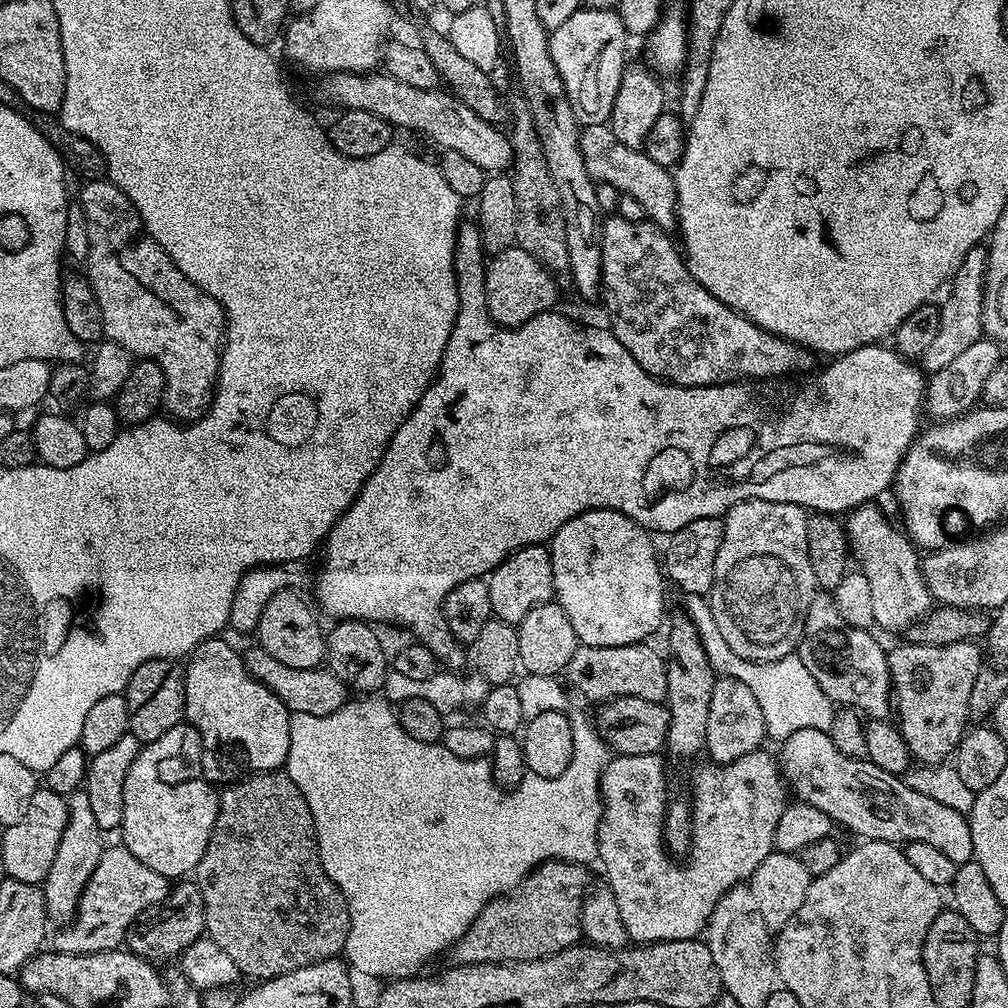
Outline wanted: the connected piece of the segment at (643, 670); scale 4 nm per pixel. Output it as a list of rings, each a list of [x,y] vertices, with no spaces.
[[[641,642],[626,646],[586,646],[574,650],[566,669],[566,677],[588,700],[607,702],[618,698],[646,698],[646,702],[665,703],[668,699],[668,664],[665,657]]]

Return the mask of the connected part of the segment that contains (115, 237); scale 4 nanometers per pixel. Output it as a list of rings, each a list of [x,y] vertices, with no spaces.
[[[107,178],[99,180],[90,180],[81,183],[80,196],[78,203],[82,206],[82,214],[86,214],[86,234],[90,234],[90,250],[86,261],[86,279],[92,285],[92,289],[96,292],[98,298],[98,306],[102,310],[102,322],[104,323],[104,335],[109,341],[117,343],[131,353],[133,357],[143,358],[146,360],[155,360],[161,367],[162,374],[165,375],[165,388],[163,394],[162,408],[169,417],[175,418],[180,422],[191,422],[200,419],[205,412],[208,411],[208,405],[212,402],[214,389],[218,383],[218,373],[220,370],[220,349],[224,338],[224,329],[226,327],[226,317],[224,315],[224,307],[222,307],[216,299],[210,294],[206,294],[198,286],[194,286],[182,274],[182,270],[178,270],[178,266],[174,266],[174,262],[170,259],[164,248],[158,246],[158,242],[154,242],[151,236],[145,234],[144,223],[140,221],[140,215],[135,206],[130,202],[130,198],[122,190],[118,190],[118,186],[113,184]]]

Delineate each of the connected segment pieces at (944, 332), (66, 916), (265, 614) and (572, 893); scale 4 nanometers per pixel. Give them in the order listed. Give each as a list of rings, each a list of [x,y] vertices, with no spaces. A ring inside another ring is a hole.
[[[977,246],[962,258],[956,273],[952,275],[948,297],[939,305],[942,322],[938,325],[938,338],[926,349],[922,358],[922,368],[931,374],[950,366],[958,354],[963,354],[969,346],[974,346],[984,336],[984,279],[988,273],[987,247]]]
[[[83,790],[74,791],[66,796],[68,802],[68,821],[66,830],[62,830],[62,842],[58,842],[58,854],[54,854],[54,862],[50,862],[50,870],[44,883],[44,908],[48,912],[49,921],[63,926],[76,914],[76,906],[80,901],[86,882],[90,882],[90,874],[94,874],[94,866],[98,866],[98,858],[102,858],[106,847],[105,837],[100,831],[94,813],[90,810],[90,798]]]
[[[292,588],[282,589],[274,594],[262,610],[261,620],[258,621],[254,636],[260,640],[258,646],[278,658],[285,666],[294,666],[298,670],[307,668],[318,668],[325,663],[324,641],[326,639],[325,629],[320,629],[316,616],[312,613],[313,605],[300,597],[299,591]],[[312,607],[312,608],[311,608]]]
[[[547,860],[528,873],[511,892],[496,896],[474,918],[466,934],[454,945],[456,960],[462,964],[502,964],[518,960],[537,960],[550,954],[572,948],[581,943],[580,919],[584,897],[588,895],[589,869],[583,864],[571,864],[565,860]]]

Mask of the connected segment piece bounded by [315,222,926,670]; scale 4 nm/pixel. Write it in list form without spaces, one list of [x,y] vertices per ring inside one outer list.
[[[468,222],[455,229],[454,232],[454,255],[452,258],[452,267],[456,277],[456,293],[458,294],[458,314],[452,323],[450,330],[450,338],[446,342],[446,350],[442,354],[442,362],[432,381],[428,385],[428,389],[424,391],[424,397],[415,404],[411,414],[402,422],[402,426],[398,426],[398,430],[394,434],[394,438],[388,443],[388,449],[384,451],[384,457],[378,462],[376,469],[370,474],[370,478],[360,488],[360,492],[356,496],[356,501],[340,515],[340,519],[333,524],[326,537],[326,545],[328,544],[328,553],[324,556],[324,565],[320,568],[320,577],[316,580],[316,600],[315,603],[325,608],[336,620],[362,620],[371,622],[373,625],[381,626],[380,624],[397,624],[400,628],[409,628],[413,632],[415,639],[419,643],[425,644],[434,655],[437,661],[444,660],[449,669],[463,669],[465,660],[466,664],[466,648],[459,640],[454,638],[454,634],[450,630],[446,618],[444,617],[444,599],[450,594],[450,590],[454,590],[462,582],[467,580],[478,580],[487,577],[493,572],[496,567],[507,560],[509,556],[514,555],[519,548],[525,548],[531,544],[547,545],[551,541],[553,534],[562,526],[566,526],[566,522],[570,522],[570,518],[574,518],[578,514],[582,514],[586,510],[594,510],[595,508],[605,508],[606,510],[618,510],[622,514],[626,514],[626,518],[630,518],[634,522],[638,522],[644,528],[648,529],[649,533],[657,534],[656,532],[664,532],[663,534],[671,534],[677,532],[682,526],[686,526],[690,522],[698,522],[698,518],[710,518],[711,516],[723,517],[724,513],[730,511],[735,504],[743,500],[765,500],[766,502],[790,502],[796,504],[805,510],[815,510],[817,513],[827,514],[847,514],[852,509],[875,501],[876,496],[880,496],[884,491],[893,487],[896,471],[902,462],[902,458],[908,452],[908,447],[911,446],[913,440],[916,439],[921,431],[922,423],[920,424],[920,416],[922,417],[922,409],[924,406],[924,392],[926,389],[926,376],[923,371],[913,361],[904,359],[899,356],[896,349],[891,346],[885,346],[883,343],[877,342],[874,344],[864,344],[861,348],[855,348],[852,352],[845,352],[844,355],[838,356],[827,361],[828,365],[815,374],[805,375],[803,378],[797,379],[795,382],[789,382],[784,378],[774,380],[757,380],[755,382],[733,382],[731,384],[711,384],[705,388],[682,388],[678,384],[669,384],[661,382],[654,376],[649,376],[646,370],[642,370],[642,366],[638,366],[638,362],[634,362],[634,356],[630,354],[630,350],[626,350],[626,346],[622,346],[622,342],[618,342],[618,338],[607,327],[604,328],[583,328],[580,324],[575,324],[568,316],[563,316],[560,310],[543,312],[534,318],[530,318],[522,326],[517,328],[502,328],[496,324],[488,313],[486,306],[486,294],[484,293],[484,270],[486,267],[485,250],[480,241],[480,228],[475,222]]]

